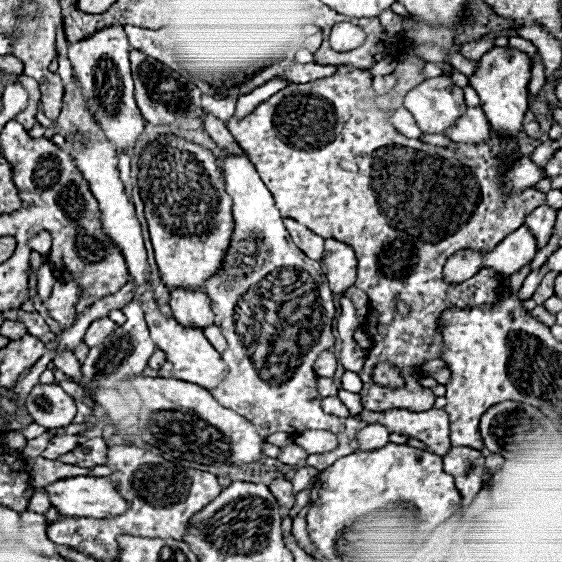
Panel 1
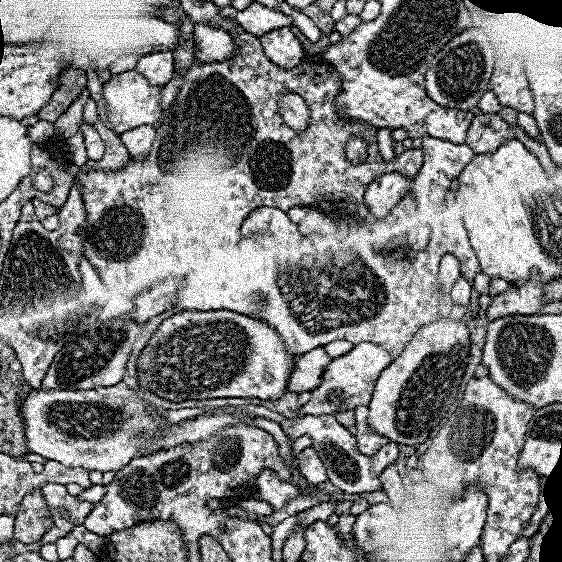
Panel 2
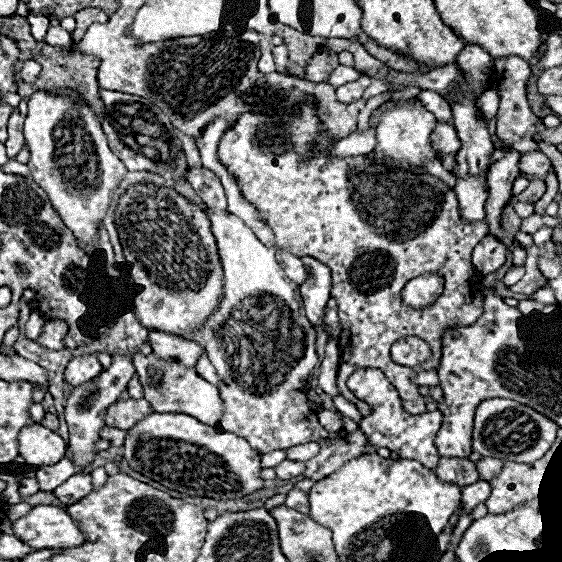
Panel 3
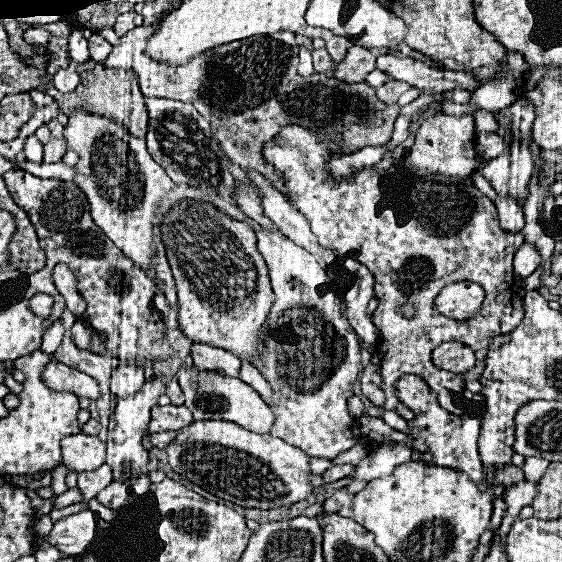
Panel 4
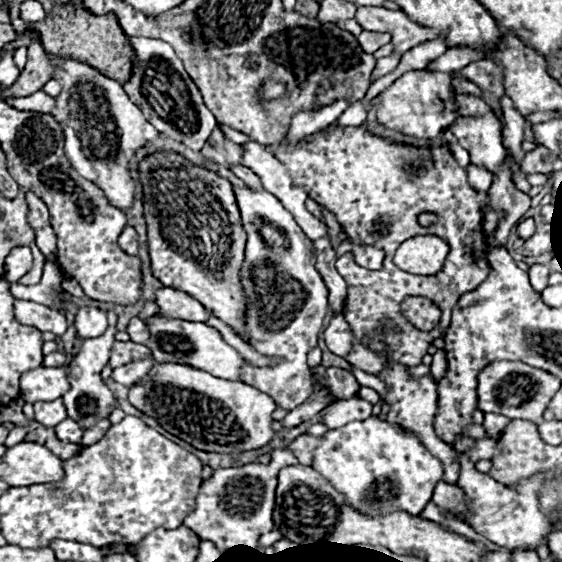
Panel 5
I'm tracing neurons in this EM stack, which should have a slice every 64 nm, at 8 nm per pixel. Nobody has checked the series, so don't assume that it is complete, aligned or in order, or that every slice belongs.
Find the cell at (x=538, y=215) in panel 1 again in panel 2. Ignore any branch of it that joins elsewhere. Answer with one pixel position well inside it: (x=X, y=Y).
(x=257, y=19)

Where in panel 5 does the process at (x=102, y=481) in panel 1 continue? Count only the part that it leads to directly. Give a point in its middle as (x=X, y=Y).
(x=24, y=464)

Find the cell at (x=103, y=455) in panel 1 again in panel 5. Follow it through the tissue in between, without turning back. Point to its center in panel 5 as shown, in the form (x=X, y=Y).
(x=71, y=432)

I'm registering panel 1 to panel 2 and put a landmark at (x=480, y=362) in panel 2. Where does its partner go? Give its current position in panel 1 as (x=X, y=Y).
(x=230, y=483)

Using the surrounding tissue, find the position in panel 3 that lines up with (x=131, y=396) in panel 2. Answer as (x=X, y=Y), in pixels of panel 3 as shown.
(x=106, y=176)

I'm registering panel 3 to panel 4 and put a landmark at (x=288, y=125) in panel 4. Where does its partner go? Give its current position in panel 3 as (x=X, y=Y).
(x=249, y=120)

